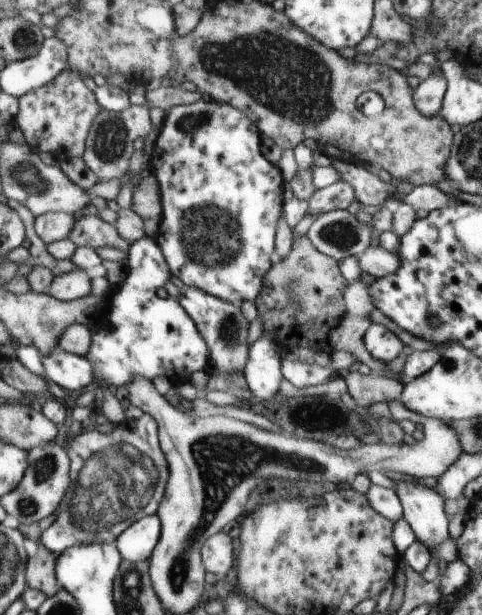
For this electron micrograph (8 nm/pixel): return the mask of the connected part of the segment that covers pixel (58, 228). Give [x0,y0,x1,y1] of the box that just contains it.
[35,212,77,245]

